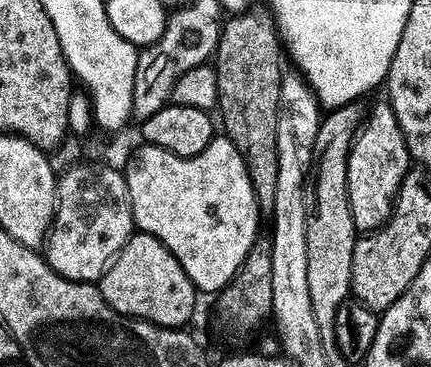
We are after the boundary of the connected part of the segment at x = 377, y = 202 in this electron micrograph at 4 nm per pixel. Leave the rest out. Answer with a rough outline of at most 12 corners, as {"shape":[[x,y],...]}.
{"shape":[[390,102],[366,112],[349,153],[356,232],[390,221],[412,167]]}

